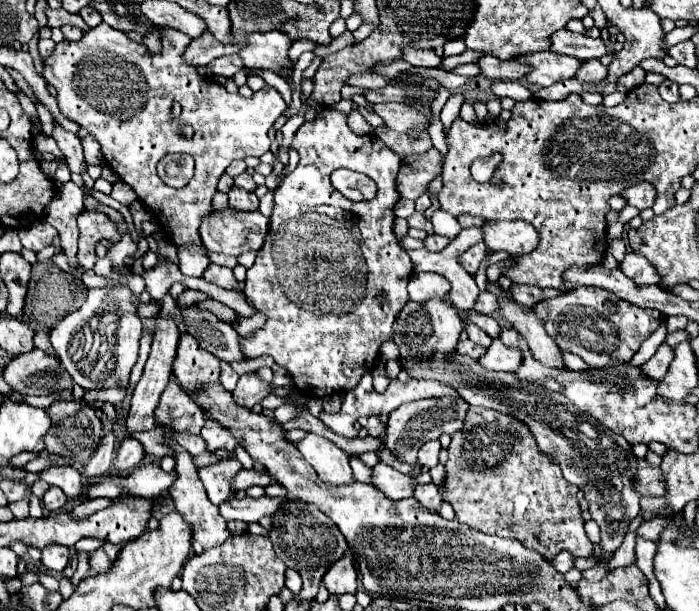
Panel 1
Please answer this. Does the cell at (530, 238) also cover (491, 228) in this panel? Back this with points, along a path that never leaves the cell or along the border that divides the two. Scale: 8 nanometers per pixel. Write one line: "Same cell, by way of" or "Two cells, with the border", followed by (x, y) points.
Same cell, by way of (511, 240)

